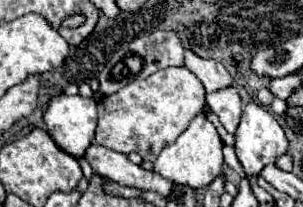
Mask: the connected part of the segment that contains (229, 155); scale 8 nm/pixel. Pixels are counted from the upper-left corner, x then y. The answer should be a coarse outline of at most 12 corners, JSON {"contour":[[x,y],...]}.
{"contour":[[230,145],[224,147],[224,161],[240,177],[244,169]]}

